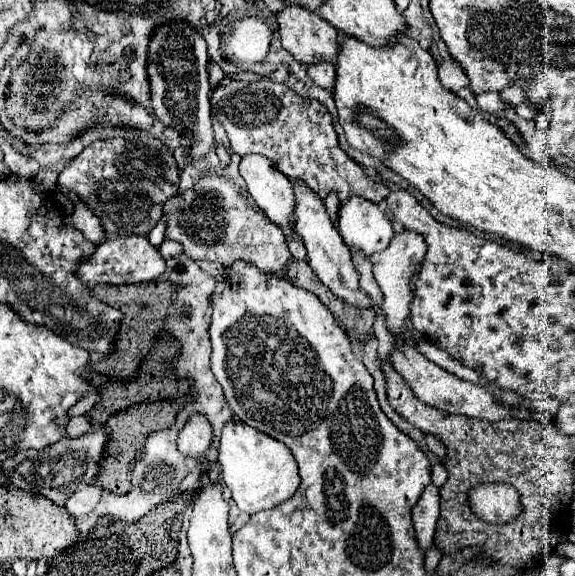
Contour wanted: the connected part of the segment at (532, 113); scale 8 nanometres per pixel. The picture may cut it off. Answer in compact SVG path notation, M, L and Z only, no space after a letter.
M526 101L526 103L520 103L514 111L516 111L520 117L524 117L524 119L534 119L534 117L538 115L540 107L534 105L534 103L530 103L530 101Z

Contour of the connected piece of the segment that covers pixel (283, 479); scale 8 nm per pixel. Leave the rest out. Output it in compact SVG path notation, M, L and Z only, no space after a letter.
M238 417L228 421L222 429L218 463L222 467L222 479L226 487L232 491L232 499L236 501L238 509L248 515L280 505L282 501L290 499L300 485L298 465L290 449L270 435L250 427L248 423L242 423Z

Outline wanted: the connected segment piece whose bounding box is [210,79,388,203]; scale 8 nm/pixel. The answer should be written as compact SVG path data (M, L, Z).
M224 79L218 87L214 87L210 105L214 117L226 129L234 153L240 157L252 153L266 155L278 171L290 179L302 179L320 195L320 199L324 199L330 191L336 191L340 201L360 195L368 201L380 203L388 195L384 185L370 181L364 169L340 149L332 127L332 117L322 103L298 97L286 85L270 79L260 79L254 83Z

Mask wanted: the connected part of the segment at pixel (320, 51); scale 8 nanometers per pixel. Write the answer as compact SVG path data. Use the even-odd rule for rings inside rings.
M284 5L284 9L276 13L276 21L280 25L282 47L286 51L290 51L294 55L294 59L298 59L300 63L306 63L306 65L314 63L314 61L336 61L338 31L328 21L324 21L318 13L302 7L302 5Z

